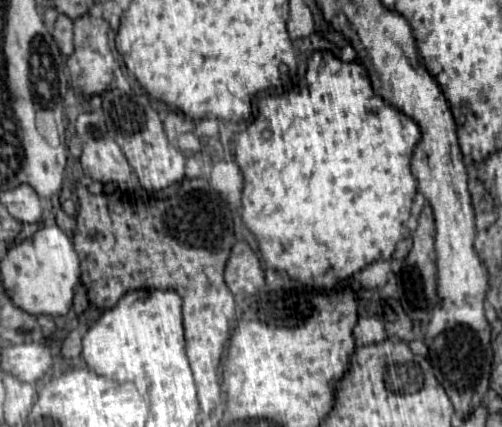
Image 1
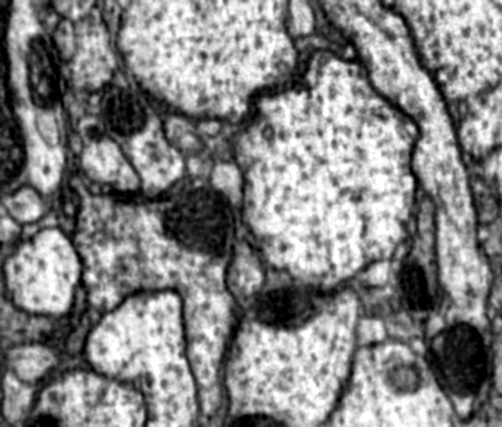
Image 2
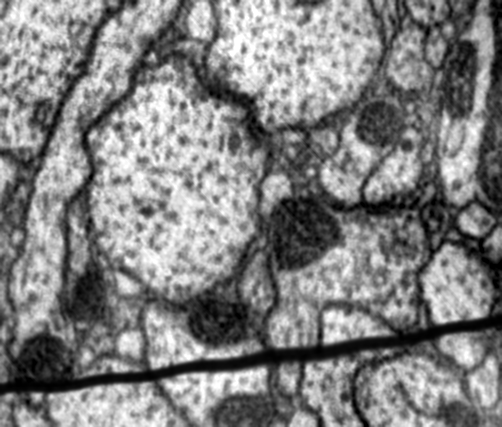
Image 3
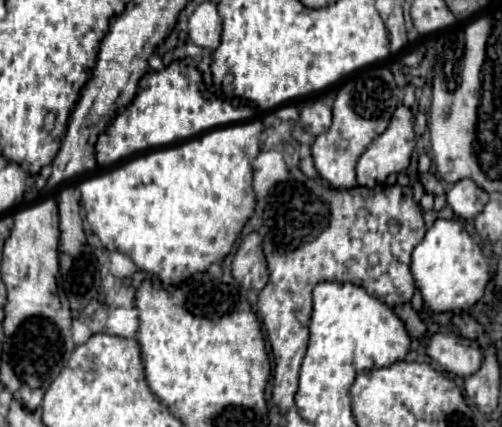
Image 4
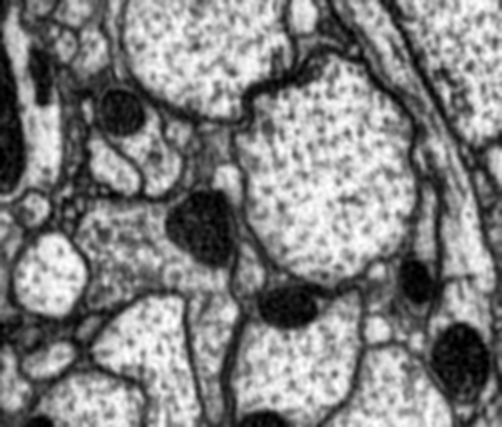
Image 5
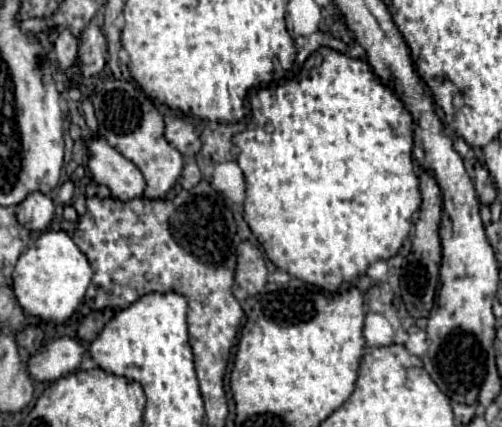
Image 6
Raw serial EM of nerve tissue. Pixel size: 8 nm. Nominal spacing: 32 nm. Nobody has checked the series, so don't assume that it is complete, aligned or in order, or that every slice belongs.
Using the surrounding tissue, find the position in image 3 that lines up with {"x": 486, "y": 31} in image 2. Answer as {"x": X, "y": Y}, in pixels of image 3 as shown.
{"x": 16, "y": 38}

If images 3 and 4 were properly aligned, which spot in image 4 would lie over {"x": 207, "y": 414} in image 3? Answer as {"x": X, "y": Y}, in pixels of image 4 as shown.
{"x": 206, "y": 422}

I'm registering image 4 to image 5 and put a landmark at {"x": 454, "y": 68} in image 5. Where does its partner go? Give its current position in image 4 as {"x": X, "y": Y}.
{"x": 53, "y": 82}

